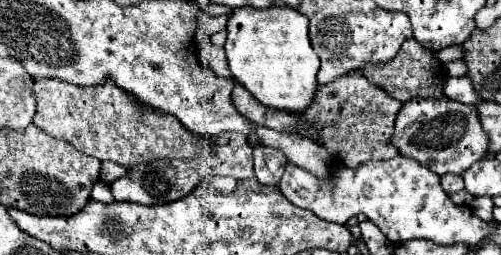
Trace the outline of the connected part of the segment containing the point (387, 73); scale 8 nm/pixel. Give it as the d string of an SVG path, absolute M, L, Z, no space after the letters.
M409 39L407 43L403 43L403 47L401 47L399 55L395 55L395 59L391 59L387 63L365 65L359 69L359 73L363 77L367 77L371 83L375 83L377 87L381 87L385 93L389 93L391 97L399 99L401 103L413 99L413 97L439 99L439 97L443 97L443 87L445 87L445 81L449 79L447 67L435 57L435 51L423 47L415 39Z

